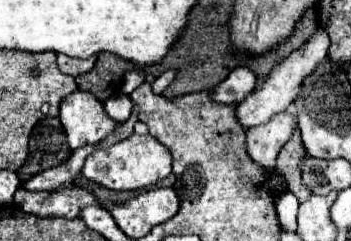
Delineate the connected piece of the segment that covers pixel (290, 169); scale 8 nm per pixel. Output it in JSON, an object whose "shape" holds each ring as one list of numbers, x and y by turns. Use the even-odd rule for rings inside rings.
{"shape":[[298,127,294,129,294,135,290,137,290,141,282,147,278,161,276,161,276,169,282,171,288,189,298,197,298,201,306,201,312,193,308,191,308,187,304,187,302,183,302,171,300,171,300,163,306,159,306,149,304,143,300,139,300,131]]}

